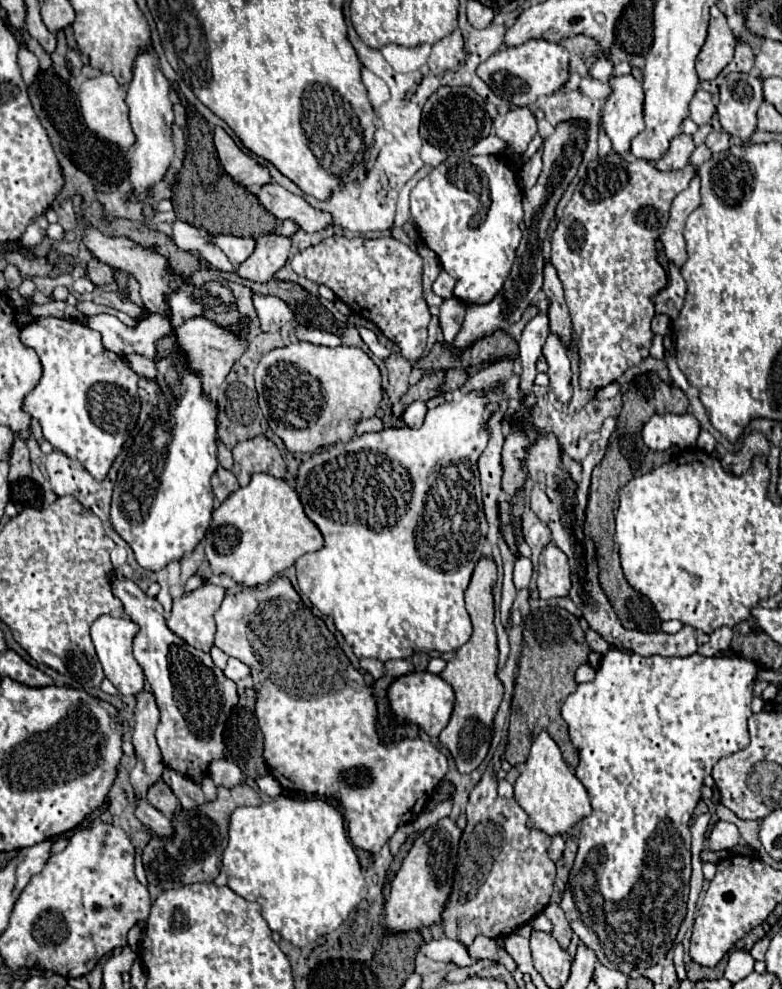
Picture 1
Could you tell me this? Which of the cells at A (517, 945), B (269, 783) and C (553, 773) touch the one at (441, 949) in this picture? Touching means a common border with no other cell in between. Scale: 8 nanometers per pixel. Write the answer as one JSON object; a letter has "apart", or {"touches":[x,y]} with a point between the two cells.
{"A":"apart","B":"apart","C":"apart"}

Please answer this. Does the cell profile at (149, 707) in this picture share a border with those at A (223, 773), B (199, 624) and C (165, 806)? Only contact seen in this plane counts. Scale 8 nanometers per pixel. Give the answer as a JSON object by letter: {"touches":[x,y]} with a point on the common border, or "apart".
{"A":"apart","B":"apart","C":{"touches":[151,785]}}

